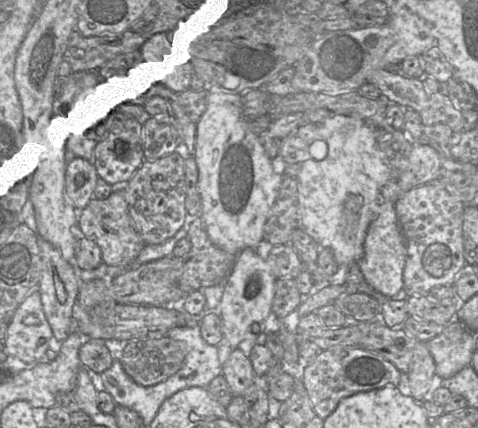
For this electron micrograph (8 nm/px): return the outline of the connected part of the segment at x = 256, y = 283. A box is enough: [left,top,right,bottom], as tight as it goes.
[218,248,275,348]

